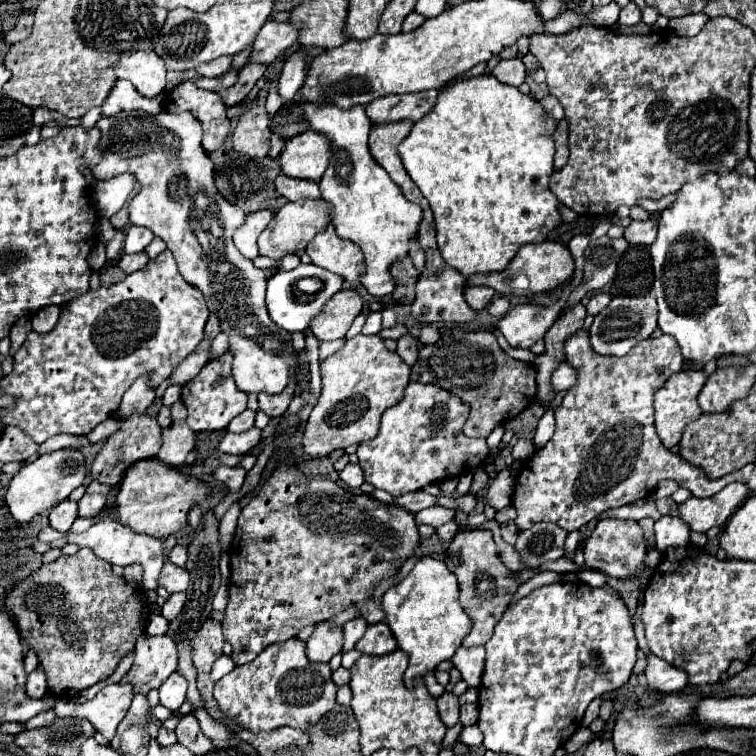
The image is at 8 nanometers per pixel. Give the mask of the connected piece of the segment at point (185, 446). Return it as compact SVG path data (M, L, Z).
M181 400L171 406L171 416L173 422L169 428L163 428L163 444L157 458L169 466L181 466L195 448L195 432L187 426L187 410Z

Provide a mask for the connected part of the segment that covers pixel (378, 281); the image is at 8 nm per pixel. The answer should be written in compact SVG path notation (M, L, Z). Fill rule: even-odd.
M303 102L301 106L309 126L325 134L333 144L331 166L319 182L321 196L333 204L333 226L337 228L339 238L351 240L361 248L367 270L363 276L365 290L375 298L385 298L395 290L391 266L409 254L409 242L419 234L423 218L421 206L411 204L401 194L401 188L371 156L367 146L371 122L363 106L353 106L349 110L339 106L317 108L309 102Z

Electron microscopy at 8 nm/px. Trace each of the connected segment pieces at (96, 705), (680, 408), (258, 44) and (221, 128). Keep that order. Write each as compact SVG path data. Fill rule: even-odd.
M111 684L105 686L93 700L77 706L65 700L55 704L57 716L79 716L87 718L93 728L103 734L107 740L113 740L119 722L125 718L133 700L133 690L127 684Z
M681 370L681 372L673 374L661 390L655 392L655 426L657 426L657 434L665 448L677 446L685 424L691 420L697 420L701 416L701 408L697 404L697 394L701 392L705 380L707 380L707 374L703 370Z
M265 22L265 26L259 30L255 42L253 42L253 52L251 58L259 64L271 64L275 56L289 46L297 42L297 26L291 22Z
M191 80L175 86L167 96L167 112L191 112L203 126L203 148L205 152L217 150L229 134L229 118L217 92L201 90Z

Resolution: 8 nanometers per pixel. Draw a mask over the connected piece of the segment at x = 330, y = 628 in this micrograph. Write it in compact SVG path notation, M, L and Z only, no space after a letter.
M321 622L315 626L311 638L307 640L307 658L313 662L329 662L343 648L343 628L331 622Z

